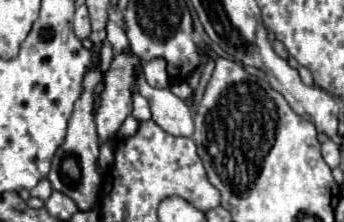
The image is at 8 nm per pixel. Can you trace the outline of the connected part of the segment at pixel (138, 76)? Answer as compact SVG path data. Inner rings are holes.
M141 66L135 68L135 86L149 100L155 124L159 124L171 136L183 136L183 138L193 136L191 110L181 98L177 98L171 90L149 88L149 84L143 78Z

